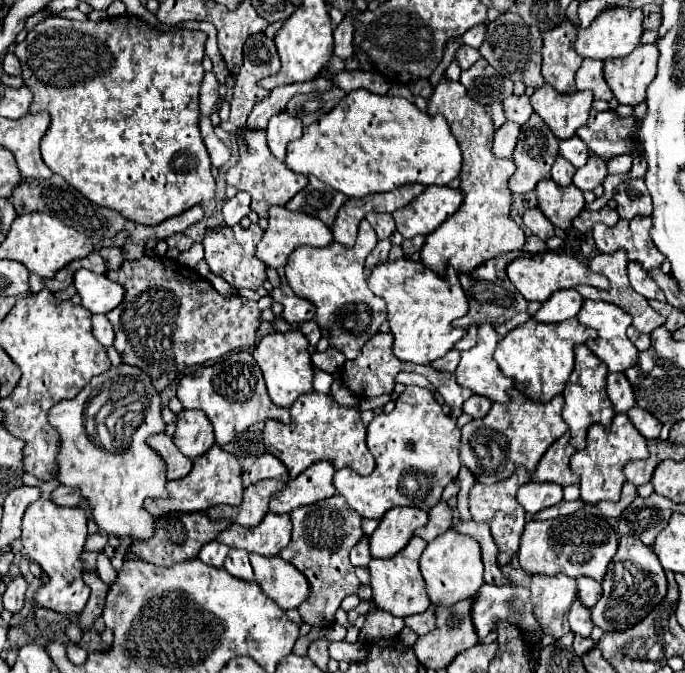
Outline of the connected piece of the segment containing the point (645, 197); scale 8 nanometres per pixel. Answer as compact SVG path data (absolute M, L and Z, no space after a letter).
M642 178L630 180L628 184L620 184L614 190L614 200L618 204L616 212L620 218L632 220L636 216L650 216L652 214L652 198Z

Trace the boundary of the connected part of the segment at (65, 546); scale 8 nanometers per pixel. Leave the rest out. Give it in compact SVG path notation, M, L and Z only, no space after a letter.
M40 498L26 510L22 524L24 550L28 552L30 560L40 564L40 568L50 576L50 582L32 596L34 608L42 606L64 614L76 614L84 610L90 596L90 588L82 580L82 550L86 536L86 514L80 508L58 508L50 500Z

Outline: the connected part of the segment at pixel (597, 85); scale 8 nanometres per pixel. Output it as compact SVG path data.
M584 58L580 70L576 72L576 86L578 90L592 90L594 98L610 102L614 98L612 90L608 88L604 80L604 62L602 60L592 60Z

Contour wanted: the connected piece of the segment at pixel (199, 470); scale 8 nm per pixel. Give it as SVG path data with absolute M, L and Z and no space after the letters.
M220 446L210 448L210 452L206 452L202 458L194 460L192 472L182 478L182 480L174 480L174 482L166 482L166 490L168 490L168 498L166 500L146 500L144 508L152 514L152 516L164 516L164 514L172 514L172 512L206 512L208 508L216 506L216 504L228 504L228 506L240 506L242 500L242 470L238 460L224 452Z

